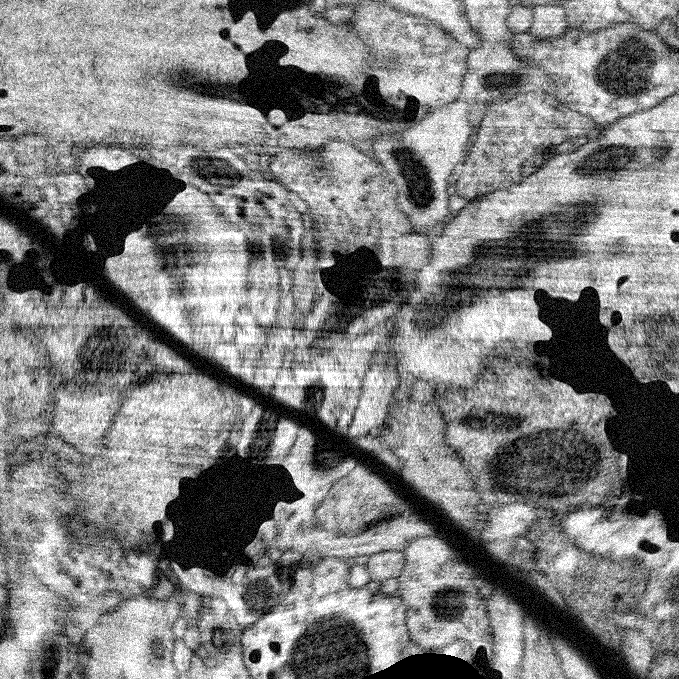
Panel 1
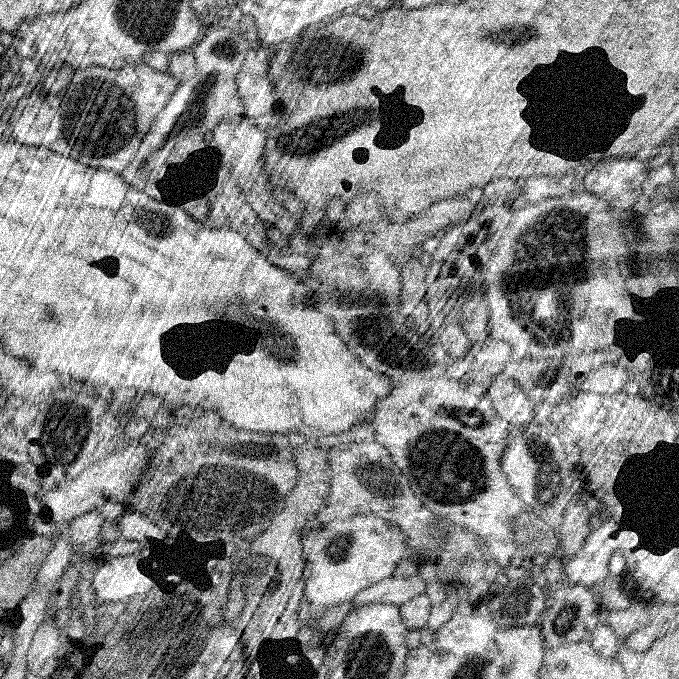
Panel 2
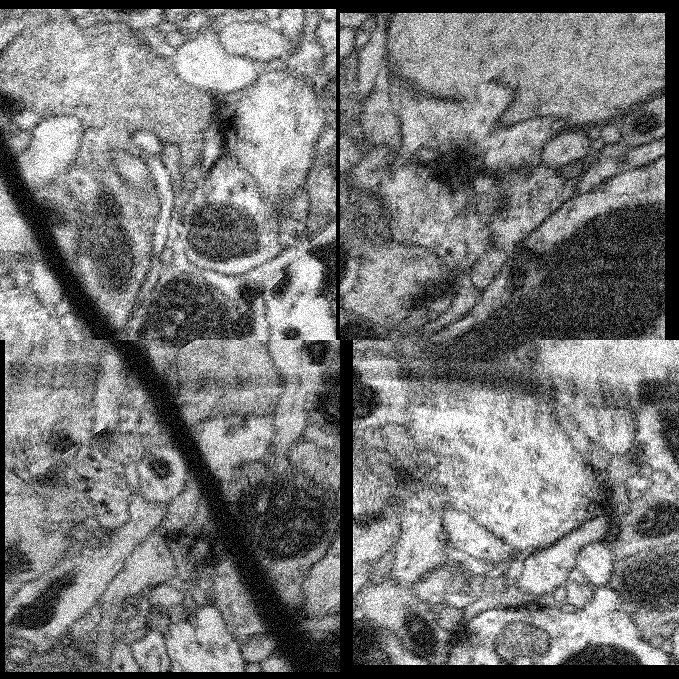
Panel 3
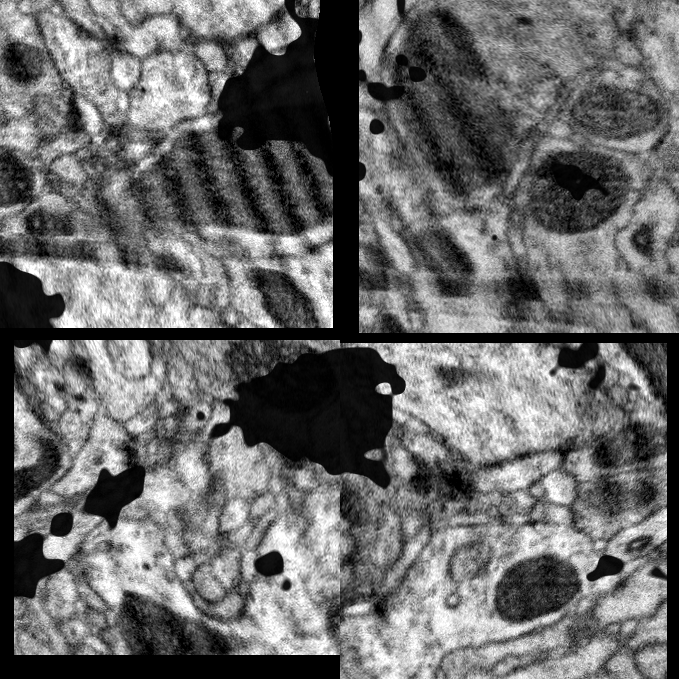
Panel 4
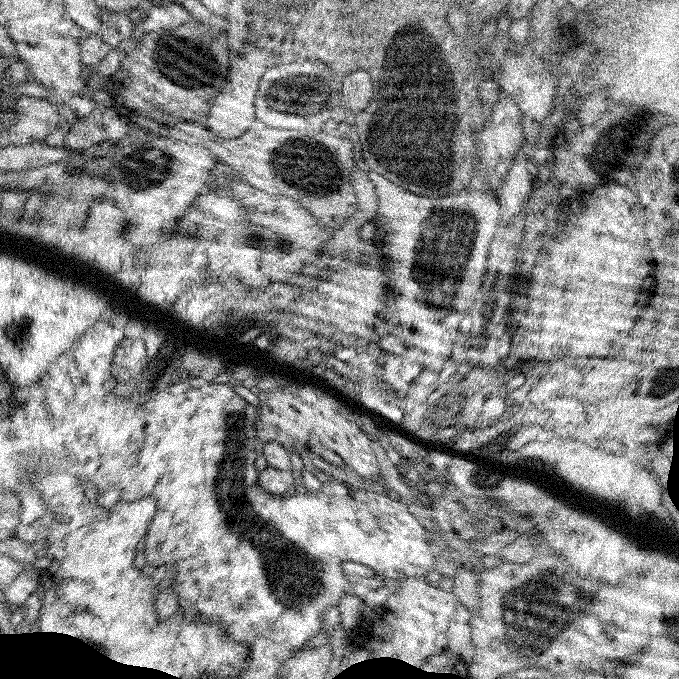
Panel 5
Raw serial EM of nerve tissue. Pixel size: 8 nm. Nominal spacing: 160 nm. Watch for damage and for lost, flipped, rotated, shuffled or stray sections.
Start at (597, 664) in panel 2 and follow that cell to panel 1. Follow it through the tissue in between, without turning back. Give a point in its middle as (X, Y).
(231, 677)

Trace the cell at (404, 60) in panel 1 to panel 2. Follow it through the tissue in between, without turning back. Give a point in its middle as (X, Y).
(260, 106)

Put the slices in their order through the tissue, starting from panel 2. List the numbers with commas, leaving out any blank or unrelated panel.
2, 1, 3, 4, 5

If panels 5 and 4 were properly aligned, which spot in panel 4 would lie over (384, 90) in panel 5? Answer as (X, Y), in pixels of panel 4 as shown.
(479, 79)

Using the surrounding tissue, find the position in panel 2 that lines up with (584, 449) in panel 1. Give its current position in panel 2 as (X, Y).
(198, 481)

